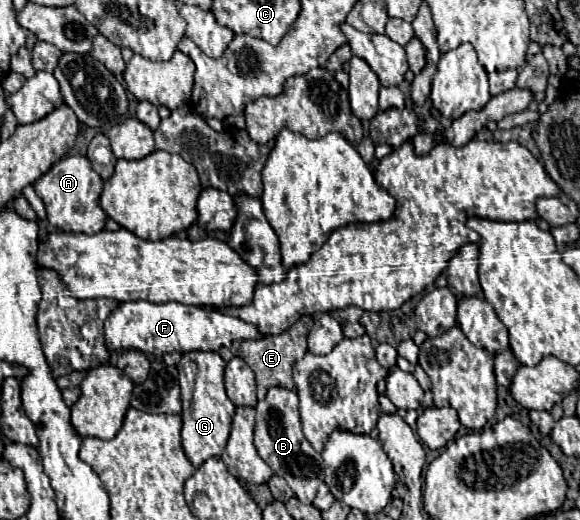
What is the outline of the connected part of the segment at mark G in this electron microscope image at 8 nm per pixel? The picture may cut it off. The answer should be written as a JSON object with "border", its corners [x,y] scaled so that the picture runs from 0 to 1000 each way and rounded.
{"border":[[[319,677],[305,712],[314,773],[314,858],[329,892],[343,900],[357,881],[381,877],[398,831],[405,781],[384,742],[388,692],[374,677]]]}

